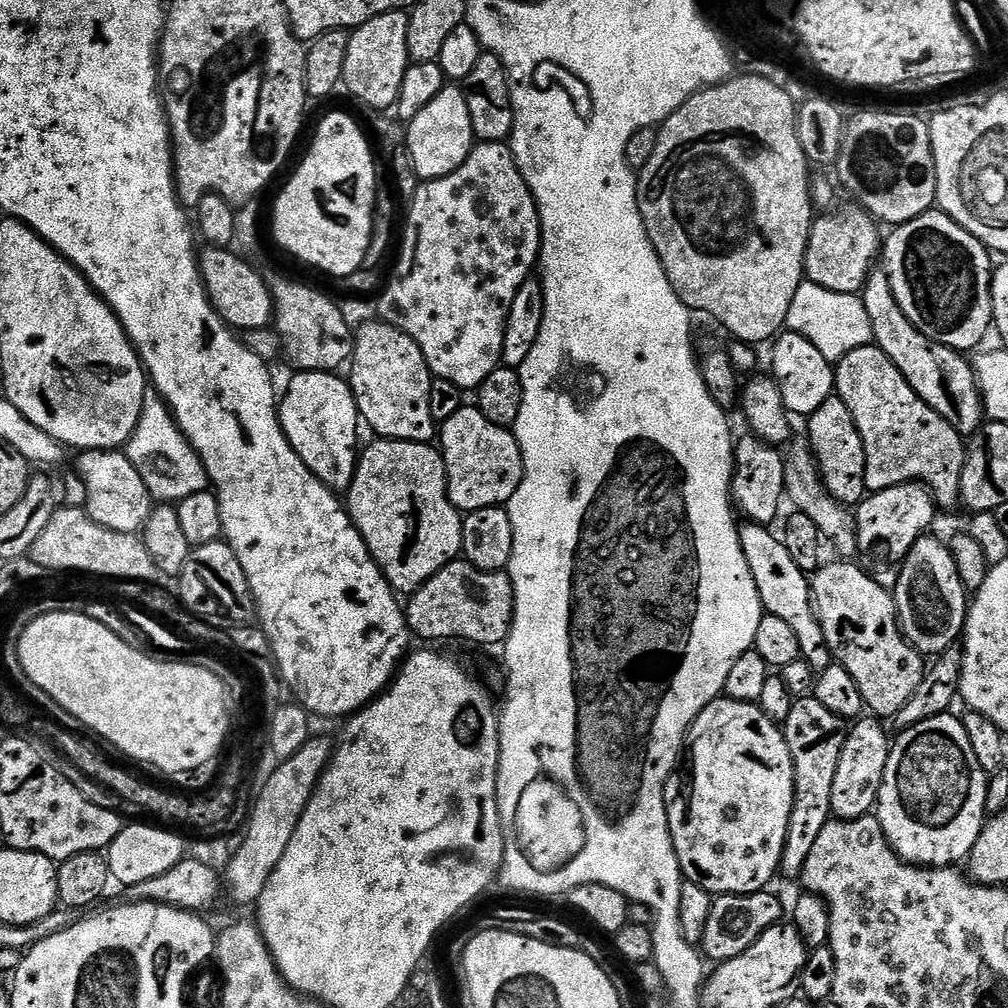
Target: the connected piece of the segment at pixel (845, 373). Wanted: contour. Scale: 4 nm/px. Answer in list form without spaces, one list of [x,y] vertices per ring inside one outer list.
[[[875,343],[862,346],[858,350],[850,350],[842,359],[835,361],[836,374],[835,395],[850,410],[854,418],[854,426],[858,426],[858,434],[864,447],[864,487],[869,493],[881,492],[890,486],[919,482],[932,493],[933,500],[941,509],[957,507],[960,504],[960,474],[964,465],[965,441],[960,433],[946,422],[902,378],[902,370],[886,358],[886,354]]]

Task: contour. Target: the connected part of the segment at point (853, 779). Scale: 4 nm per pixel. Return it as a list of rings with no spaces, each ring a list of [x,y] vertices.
[[[860,718],[849,727],[842,758],[838,758],[838,771],[834,774],[834,794],[830,794],[832,815],[837,820],[857,820],[869,815],[880,798],[882,778],[890,751],[890,736],[876,718]]]

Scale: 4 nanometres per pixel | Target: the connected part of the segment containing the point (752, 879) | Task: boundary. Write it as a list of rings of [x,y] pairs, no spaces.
[[[727,698],[715,700],[700,711],[688,729],[683,764],[679,771],[669,776],[664,788],[668,829],[680,863],[681,877],[700,884],[713,897],[765,891],[780,871],[794,802],[794,770],[781,725],[775,724],[760,709],[759,703],[747,704]]]

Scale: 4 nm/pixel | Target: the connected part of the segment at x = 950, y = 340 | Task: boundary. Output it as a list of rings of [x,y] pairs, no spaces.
[[[929,210],[927,212],[923,212],[921,216],[918,218],[914,218],[910,222],[906,222],[905,224],[897,224],[895,227],[891,229],[892,232],[889,234],[887,233],[886,239],[883,241],[882,244],[882,268],[883,271],[887,272],[888,274],[888,281],[890,282],[890,286],[892,287],[892,293],[894,294],[894,298],[898,302],[898,306],[902,310],[902,314],[906,314],[906,318],[910,318],[910,322],[919,330],[923,336],[926,338],[930,338],[934,342],[938,342],[942,346],[946,346],[947,348],[953,348],[955,352],[959,352],[961,354],[968,354],[968,351],[971,350],[971,348],[976,348],[979,349],[981,345],[979,346],[980,343],[983,342],[984,339],[987,338],[988,332],[990,336],[990,329],[993,327],[992,323],[992,274],[994,271],[994,260],[993,257],[990,255],[989,249],[985,248],[984,243],[981,242],[978,238],[974,238],[974,234],[970,234],[967,230],[965,230],[962,226],[958,226],[958,222],[954,222],[953,220],[950,219],[950,217],[945,214],[945,212],[941,212],[939,210]]]

